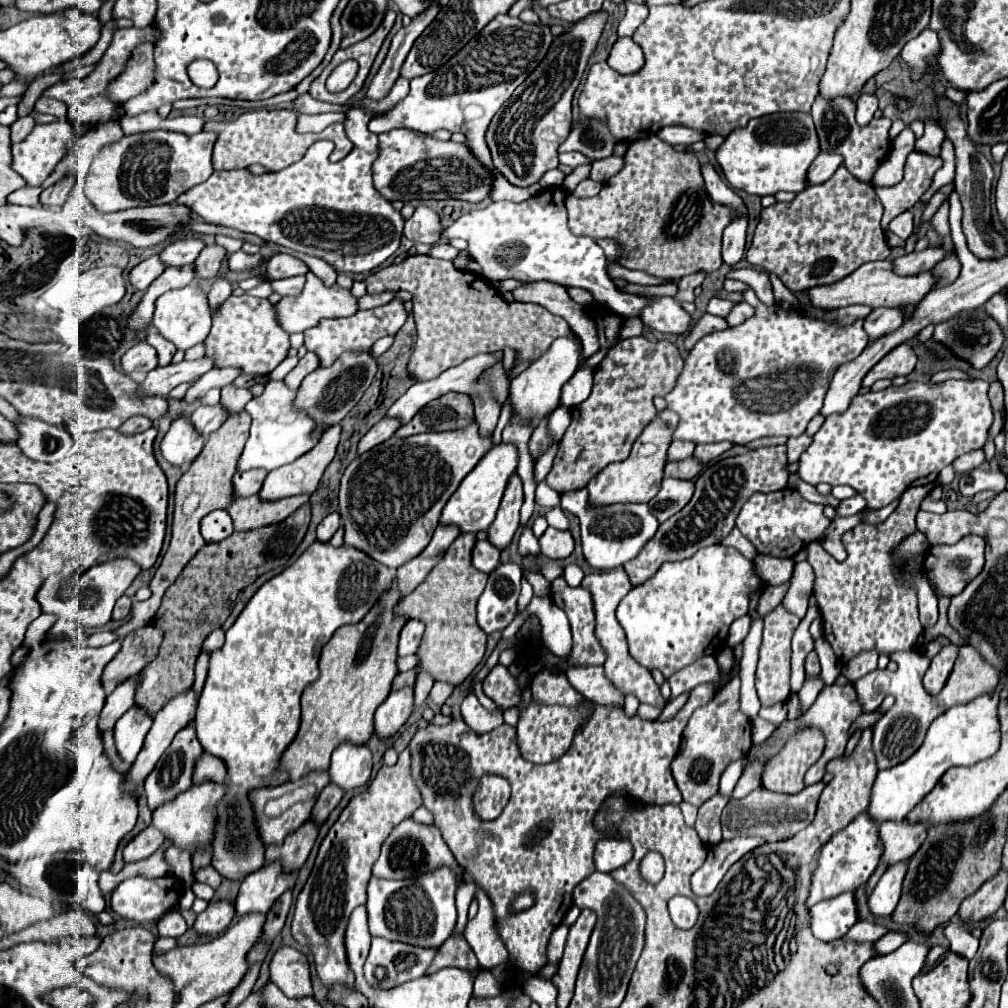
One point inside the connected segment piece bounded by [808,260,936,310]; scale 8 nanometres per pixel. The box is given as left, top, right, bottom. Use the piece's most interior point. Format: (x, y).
(875, 284)

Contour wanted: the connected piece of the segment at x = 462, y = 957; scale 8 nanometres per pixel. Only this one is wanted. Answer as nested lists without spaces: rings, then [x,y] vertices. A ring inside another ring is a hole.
[[[450,936],[444,946],[434,956],[430,968],[426,970],[426,976],[434,974],[442,968],[460,968],[460,970],[472,970],[476,972],[480,968],[470,944],[464,940],[464,936]]]

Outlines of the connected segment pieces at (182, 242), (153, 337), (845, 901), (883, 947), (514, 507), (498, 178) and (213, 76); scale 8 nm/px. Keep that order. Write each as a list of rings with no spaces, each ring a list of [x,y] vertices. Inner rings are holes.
[[[180,238],[172,244],[168,244],[160,252],[160,258],[166,266],[186,266],[198,258],[198,254],[204,246],[206,244],[200,238]]]
[[[150,330],[148,336],[146,336],[146,342],[156,348],[158,358],[160,358],[160,366],[166,366],[166,364],[172,362],[176,346],[172,346],[172,342],[168,342],[162,334],[156,334],[156,330]]]
[[[854,892],[818,902],[812,908],[812,932],[818,940],[832,942],[842,938],[858,922]]]
[[[888,932],[886,936],[882,936],[876,942],[876,950],[878,950],[878,954],[890,954],[890,952],[898,950],[906,940],[908,940],[908,936],[904,932]]]
[[[514,474],[508,482],[508,488],[504,492],[500,510],[496,514],[496,520],[492,522],[492,526],[488,526],[486,534],[488,534],[488,542],[492,542],[498,550],[504,550],[520,524],[520,506],[524,502],[524,494],[522,494],[522,480],[518,478],[518,474]]]
[[[492,170],[494,172],[494,188],[492,188],[492,194],[490,198],[496,202],[496,200],[512,200],[512,202],[524,202],[529,198],[534,197],[540,191],[543,190],[539,183],[528,186],[528,188],[518,188],[518,186],[512,186],[500,172]]]
[[[194,60],[188,64],[188,76],[196,86],[212,88],[218,82],[218,70],[210,60]]]

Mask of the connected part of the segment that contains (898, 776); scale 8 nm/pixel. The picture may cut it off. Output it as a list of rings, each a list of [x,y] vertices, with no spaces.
[[[1002,676],[992,694],[982,694],[968,704],[958,704],[940,714],[928,728],[924,744],[904,760],[900,766],[880,770],[872,788],[870,816],[880,824],[884,820],[902,820],[944,776],[952,766],[970,766],[984,758],[990,758],[1000,746],[1000,722],[998,722],[998,700],[1004,688]]]

